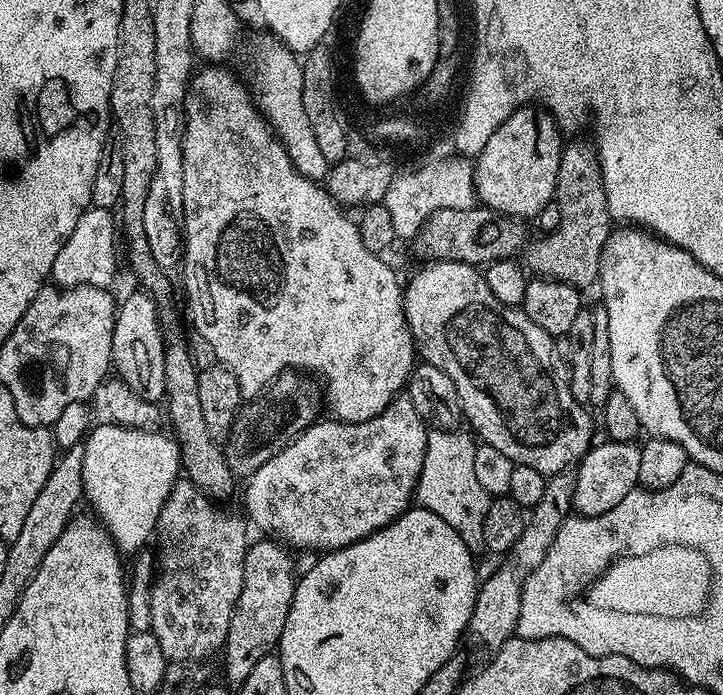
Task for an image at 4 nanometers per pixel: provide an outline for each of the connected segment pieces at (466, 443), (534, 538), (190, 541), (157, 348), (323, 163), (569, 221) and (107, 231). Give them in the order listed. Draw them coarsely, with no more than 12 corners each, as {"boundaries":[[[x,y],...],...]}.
{"boundaries":[[[432,428],[414,500],[485,551],[477,441]],[[575,471],[548,480],[522,538],[479,585],[468,632],[511,640],[524,579],[568,519]],[[187,478],[154,535],[150,631],[170,662],[224,647],[249,525]],[[143,290],[121,299],[112,339],[115,375],[165,399],[162,312]],[[265,36],[250,88],[299,173],[327,179],[302,105],[303,65]],[[595,143],[560,154],[560,221],[529,273],[587,290],[614,231]],[[90,207],[54,258],[58,288],[111,289],[117,217]]]}

